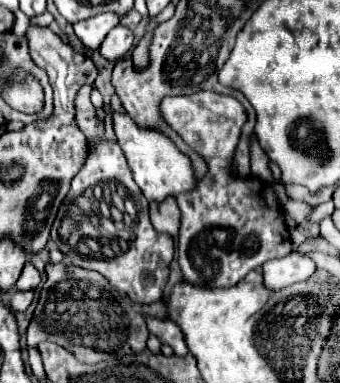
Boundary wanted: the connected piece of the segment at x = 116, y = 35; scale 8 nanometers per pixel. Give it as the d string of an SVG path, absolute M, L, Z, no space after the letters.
M115 26L99 46L99 54L105 60L121 60L133 48L133 32L125 26Z

